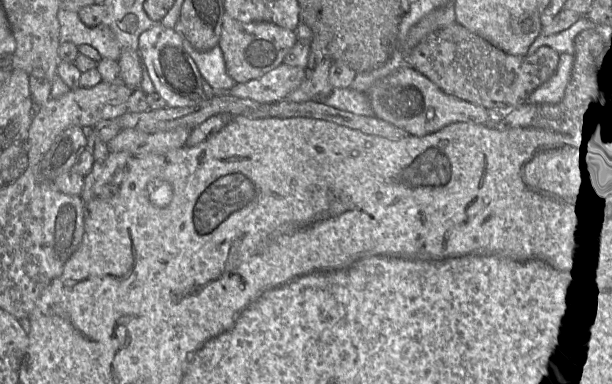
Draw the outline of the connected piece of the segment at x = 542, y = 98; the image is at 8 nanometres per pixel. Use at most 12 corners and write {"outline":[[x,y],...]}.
{"outline":[[559,54],[555,74],[528,97],[533,104],[562,100],[573,56]]}

